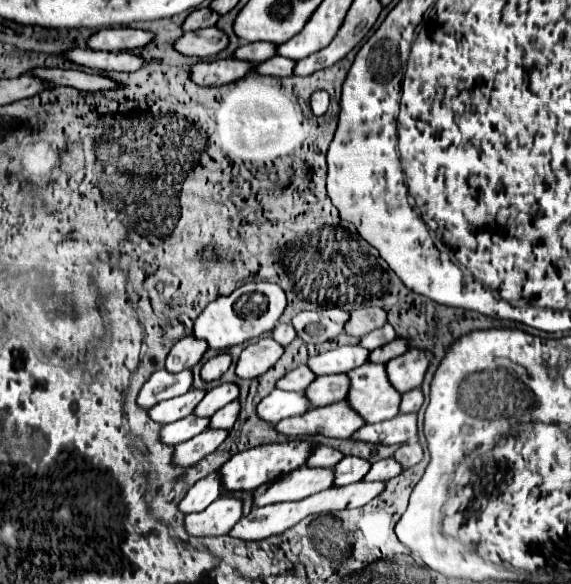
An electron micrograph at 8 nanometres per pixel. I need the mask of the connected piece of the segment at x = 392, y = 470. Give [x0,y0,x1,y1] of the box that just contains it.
[364,457,404,481]

